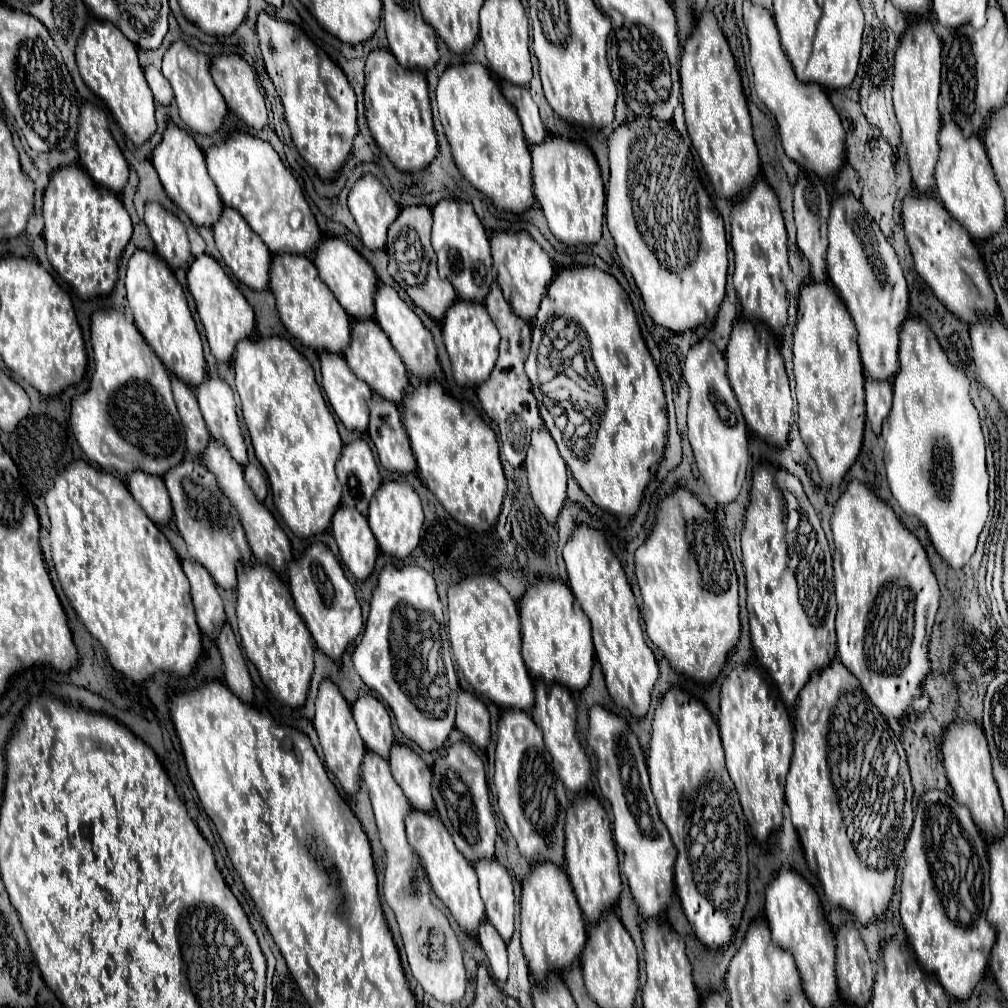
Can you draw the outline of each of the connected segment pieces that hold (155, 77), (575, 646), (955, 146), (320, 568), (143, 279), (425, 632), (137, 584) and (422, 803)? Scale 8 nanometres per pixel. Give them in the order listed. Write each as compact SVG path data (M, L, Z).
M145 67L145 79L153 91L153 99L159 105L169 105L173 101L173 89L169 85L169 81L161 75L161 71L157 67Z
M541 579L523 597L521 607L521 655L533 679L555 681L571 691L581 691L591 678L595 649L591 643L591 623L581 611L573 593L563 581Z
M953 121L943 123L939 133L941 155L935 165L935 187L943 207L957 219L975 241L989 239L1005 225L1005 209L1003 197L997 187L993 169L989 159L985 157L985 149L977 137L965 139Z
M317 543L309 547L299 559L287 565L287 575L289 575L289 591L295 601L295 609L305 621L315 645L335 663L341 663L343 651L359 635L363 627L363 617L355 591L347 581L339 561L323 543Z
M135 251L127 265L125 287L127 287L127 301L133 311L135 327L149 343L149 347L155 351L155 355L161 359L161 363L189 387L195 389L197 385L201 385L207 377L201 337L191 317L185 293L177 283L173 271L155 253Z
M393 565L383 567L383 571L379 573L379 583L371 597L371 611L367 617L363 639L353 651L353 667L363 683L385 699L395 715L401 733L407 739L415 741L423 751L435 751L443 747L455 725L455 695L459 685L453 669L451 647L435 579L425 569L417 565L403 569L397 569Z
M85 461L69 463L45 493L51 517L51 553L63 593L87 631L103 645L113 669L143 683L159 671L187 677L201 655L201 631L195 623L189 581L167 537L145 515L127 487L111 473L97 471Z
M395 745L389 757L391 773L405 797L417 811L433 813L435 803L431 795L431 769L425 761L405 745Z

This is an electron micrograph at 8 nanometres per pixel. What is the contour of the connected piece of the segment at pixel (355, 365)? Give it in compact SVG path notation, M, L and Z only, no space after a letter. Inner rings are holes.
M353 321L353 335L351 335L351 343L343 353L347 365L351 367L351 371L363 379L373 393L381 395L383 399L389 399L391 403L401 403L401 399L407 395L407 387L411 385L411 377L403 365L403 361L399 359L397 351L393 349L393 345L389 343L389 339L385 337L385 333L381 331L381 327L371 321Z

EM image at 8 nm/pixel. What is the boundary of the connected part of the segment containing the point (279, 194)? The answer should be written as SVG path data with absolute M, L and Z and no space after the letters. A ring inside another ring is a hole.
M235 131L227 141L205 151L205 161L223 205L239 211L239 215L261 237L271 253L299 253L307 257L315 253L323 235L297 179L289 173L289 169L283 165L281 157L269 143L249 133ZM293 215L301 217L299 229L295 229L291 223Z

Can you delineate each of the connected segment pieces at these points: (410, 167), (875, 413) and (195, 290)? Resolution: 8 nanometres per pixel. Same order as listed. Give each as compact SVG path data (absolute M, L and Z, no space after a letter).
M375 49L365 65L367 123L377 147L403 173L427 169L437 155L437 137L431 119L427 79L421 71L403 69L385 49Z
M873 379L865 381L867 421L871 423L875 435L881 433L881 425L891 411L891 397L893 397L891 381L873 381Z
M199 255L189 271L187 271L187 283L189 283L189 293L195 299L195 307L199 313L199 319L205 327L205 335L211 347L211 353L215 359L231 363L235 345L239 339L249 339L253 337L255 329L255 315L243 293L235 287L235 283L227 277L223 267L209 255Z

